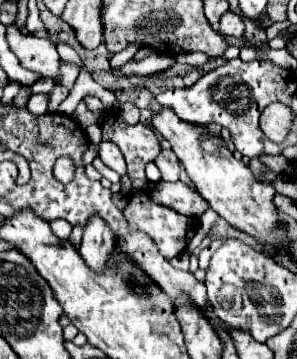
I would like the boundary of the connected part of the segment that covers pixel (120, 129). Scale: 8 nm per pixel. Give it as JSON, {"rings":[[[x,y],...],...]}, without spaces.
{"rings":[[[108,113],[106,123],[102,125],[102,137],[104,141],[114,141],[124,153],[128,165],[128,177],[146,181],[144,167],[146,163],[154,161],[156,155],[160,153],[160,143],[154,129],[142,123],[126,125],[120,119],[120,115]]]}

